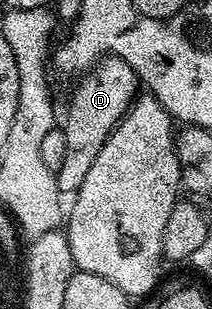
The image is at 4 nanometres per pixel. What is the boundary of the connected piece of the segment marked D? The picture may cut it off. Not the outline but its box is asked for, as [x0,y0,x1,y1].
[55,54,141,194]

